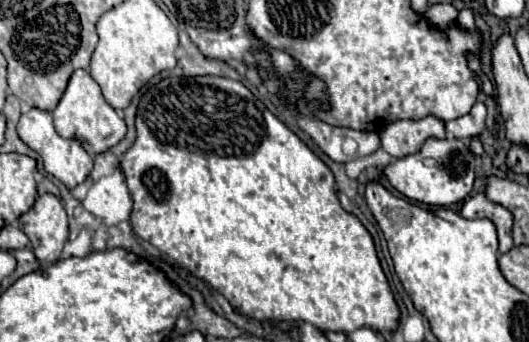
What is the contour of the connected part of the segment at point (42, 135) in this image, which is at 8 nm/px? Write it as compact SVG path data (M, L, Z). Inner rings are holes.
M33 108L31 112L21 116L17 132L19 132L19 138L43 158L43 168L47 170L47 174L61 180L69 190L73 190L77 184L81 184L89 176L89 172L93 170L93 158L83 150L79 140L63 140L57 136L57 132L53 128L51 112Z

